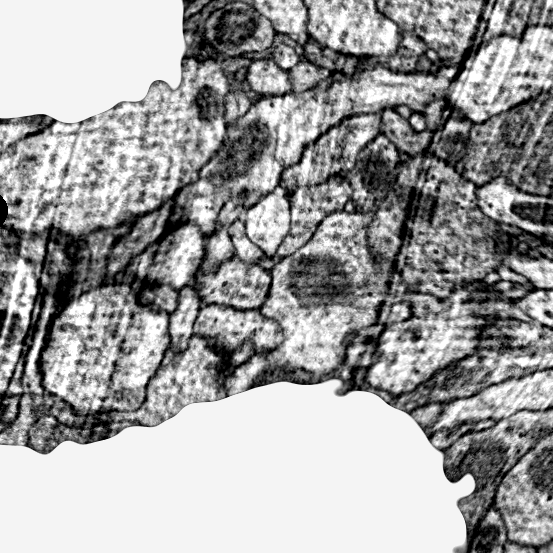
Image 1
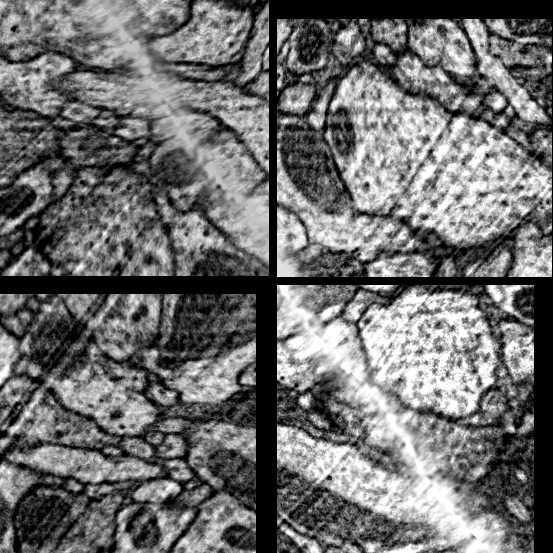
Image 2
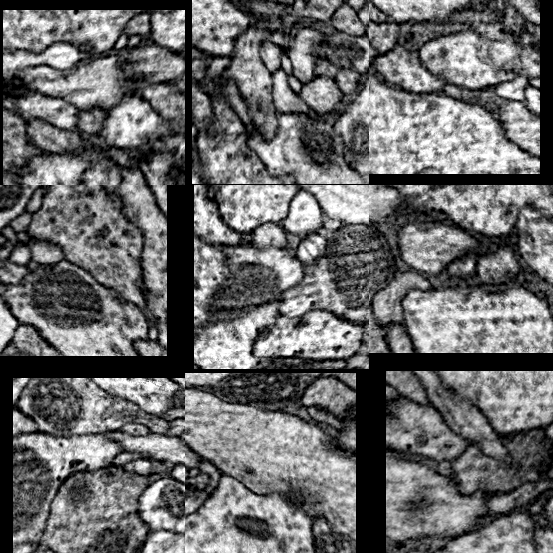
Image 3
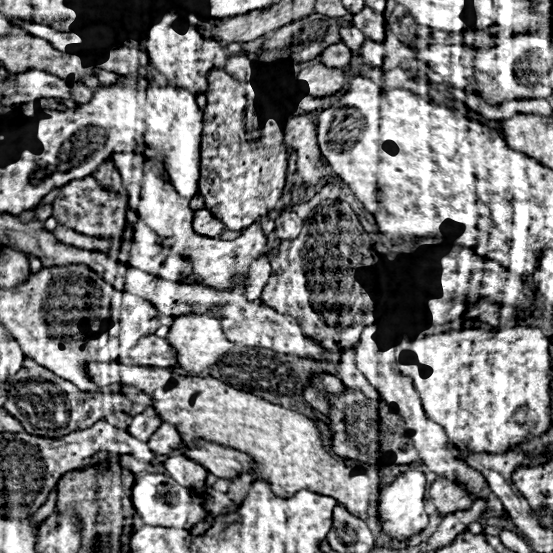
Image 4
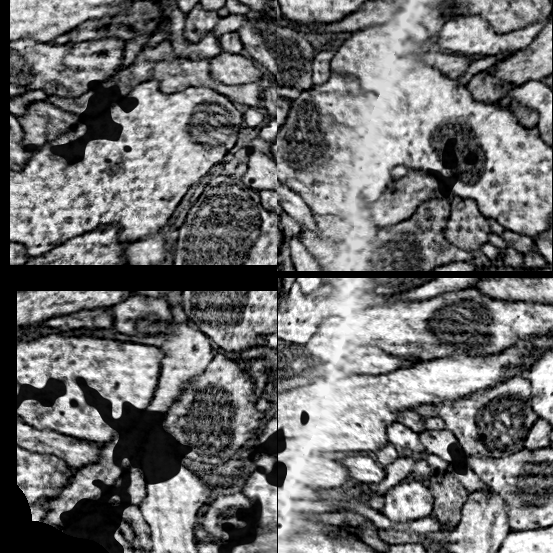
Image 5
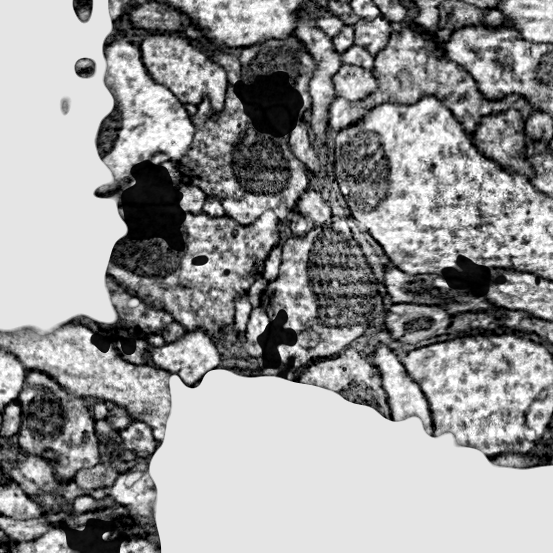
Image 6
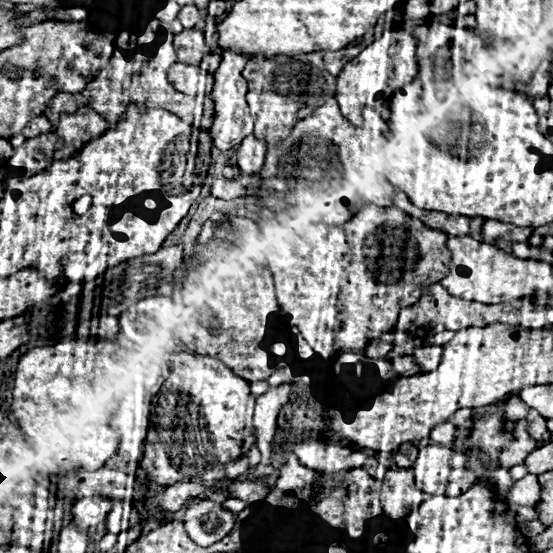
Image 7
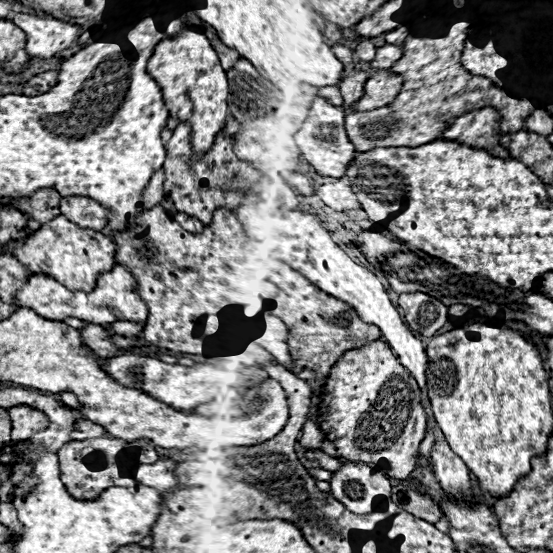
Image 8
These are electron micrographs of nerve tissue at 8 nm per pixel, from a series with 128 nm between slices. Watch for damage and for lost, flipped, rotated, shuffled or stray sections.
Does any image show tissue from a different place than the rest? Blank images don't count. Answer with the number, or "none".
none

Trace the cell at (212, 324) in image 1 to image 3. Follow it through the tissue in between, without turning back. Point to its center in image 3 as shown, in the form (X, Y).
(316, 334)

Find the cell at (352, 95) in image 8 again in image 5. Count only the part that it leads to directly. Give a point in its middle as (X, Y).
(199, 22)

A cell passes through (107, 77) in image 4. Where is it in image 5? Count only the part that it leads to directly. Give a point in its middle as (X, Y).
(481, 65)

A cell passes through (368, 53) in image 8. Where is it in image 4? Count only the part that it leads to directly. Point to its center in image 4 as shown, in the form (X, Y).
(353, 2)

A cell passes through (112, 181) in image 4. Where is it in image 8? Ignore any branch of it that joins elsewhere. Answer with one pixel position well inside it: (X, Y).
(205, 293)

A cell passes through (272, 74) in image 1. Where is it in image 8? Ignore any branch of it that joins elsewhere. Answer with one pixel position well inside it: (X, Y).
(381, 89)

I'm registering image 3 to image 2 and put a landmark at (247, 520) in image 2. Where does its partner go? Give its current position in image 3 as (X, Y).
(245, 502)

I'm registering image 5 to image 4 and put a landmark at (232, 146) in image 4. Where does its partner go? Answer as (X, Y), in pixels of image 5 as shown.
(333, 132)

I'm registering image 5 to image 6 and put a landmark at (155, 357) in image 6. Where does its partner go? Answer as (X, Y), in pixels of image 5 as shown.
(367, 364)

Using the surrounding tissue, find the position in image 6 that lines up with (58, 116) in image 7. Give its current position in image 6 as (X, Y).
(513, 126)

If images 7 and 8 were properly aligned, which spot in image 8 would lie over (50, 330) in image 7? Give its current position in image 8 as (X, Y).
(510, 311)

